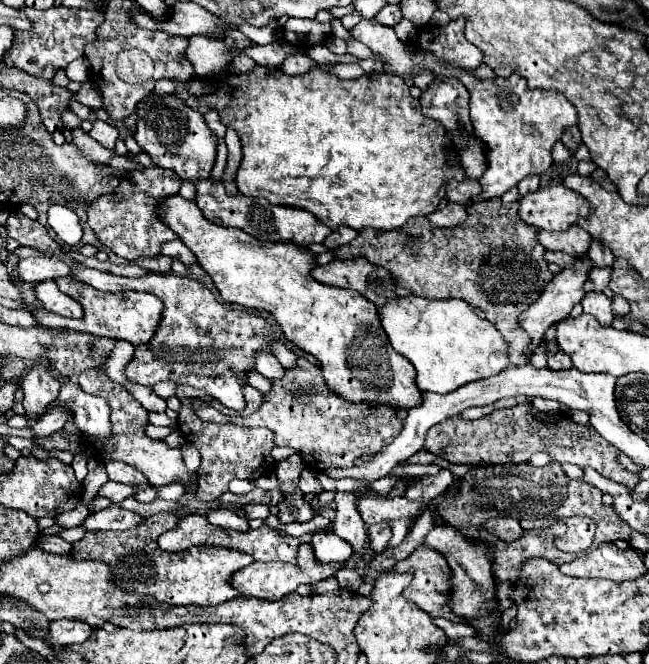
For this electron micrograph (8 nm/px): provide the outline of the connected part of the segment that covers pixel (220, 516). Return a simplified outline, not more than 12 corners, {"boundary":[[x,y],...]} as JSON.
{"boundary":[[231,508],[209,510],[207,520],[215,526],[245,532],[247,520]]}

